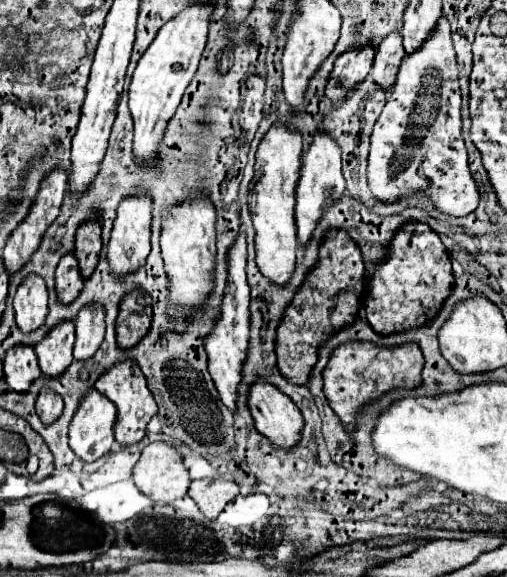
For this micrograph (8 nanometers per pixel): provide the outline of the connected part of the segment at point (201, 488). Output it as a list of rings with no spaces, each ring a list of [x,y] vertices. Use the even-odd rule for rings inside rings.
[[[200,479],[200,481],[192,481],[188,495],[196,501],[196,505],[200,507],[200,511],[208,517],[208,519],[216,519],[222,509],[236,499],[238,495],[238,485],[234,481],[226,481],[226,479]]]

